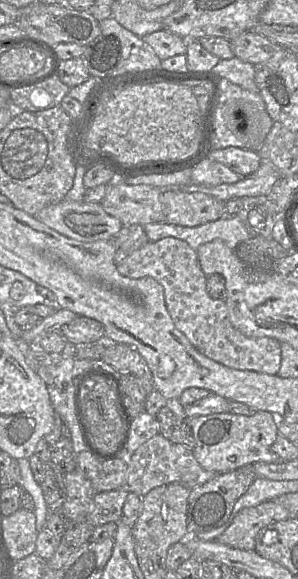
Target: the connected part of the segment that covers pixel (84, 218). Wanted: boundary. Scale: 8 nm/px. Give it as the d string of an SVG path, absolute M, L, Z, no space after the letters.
M64 199L57 204L45 207L35 217L58 233L81 242L113 239L123 228L122 222L106 213L101 203Z

